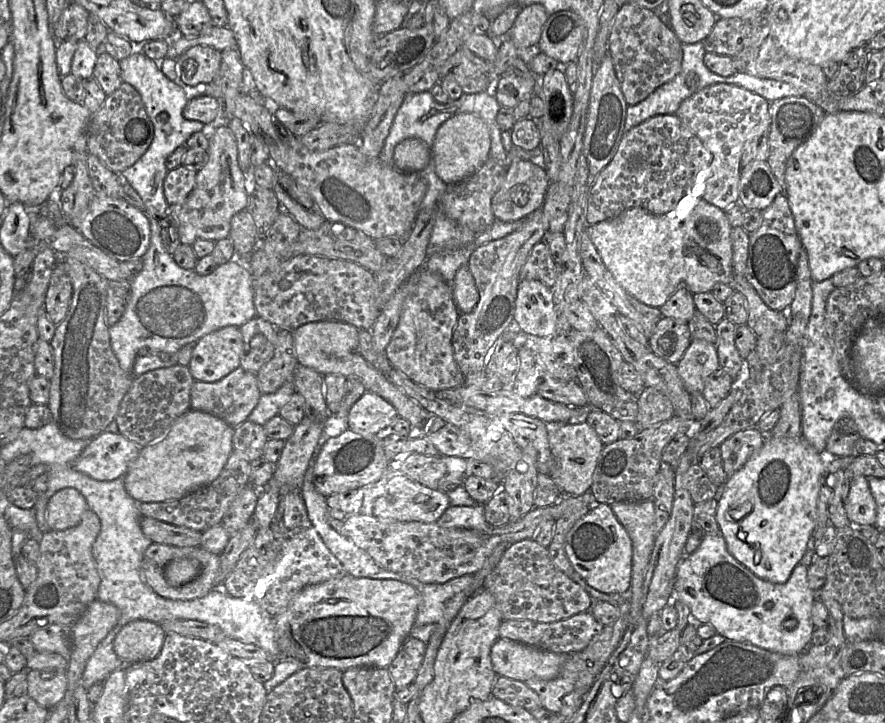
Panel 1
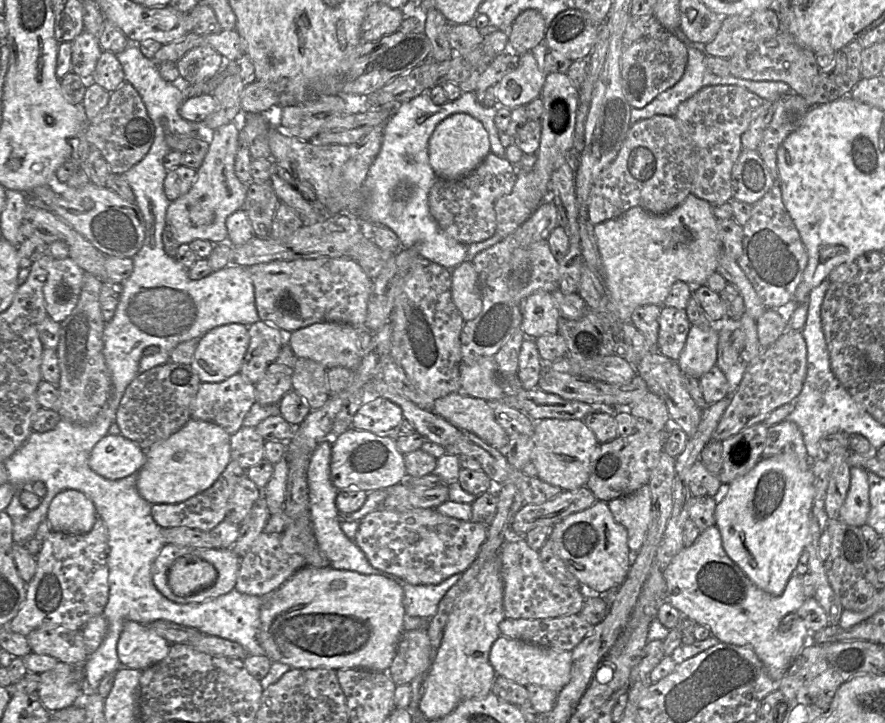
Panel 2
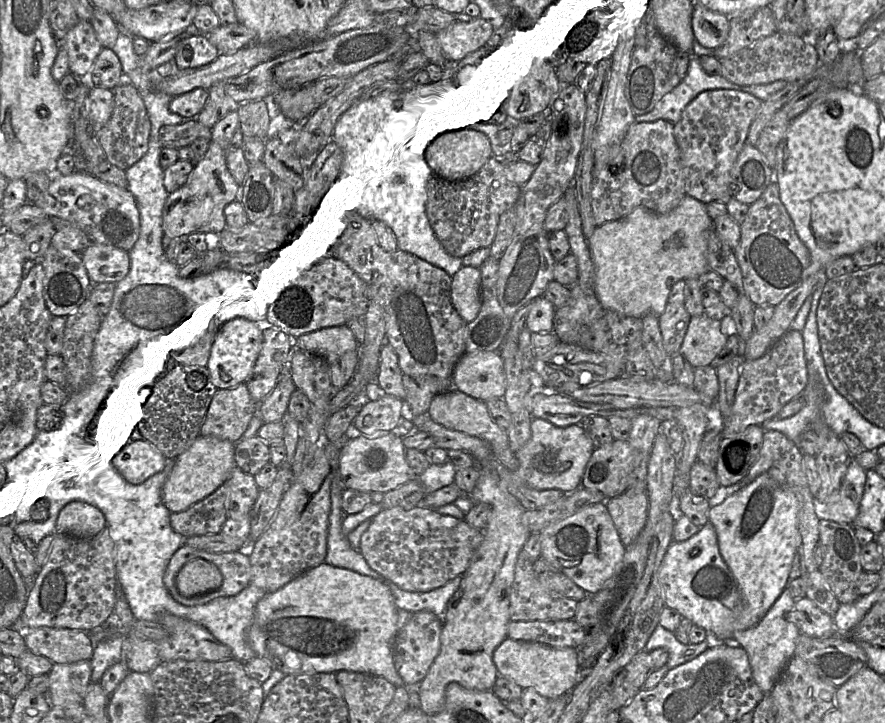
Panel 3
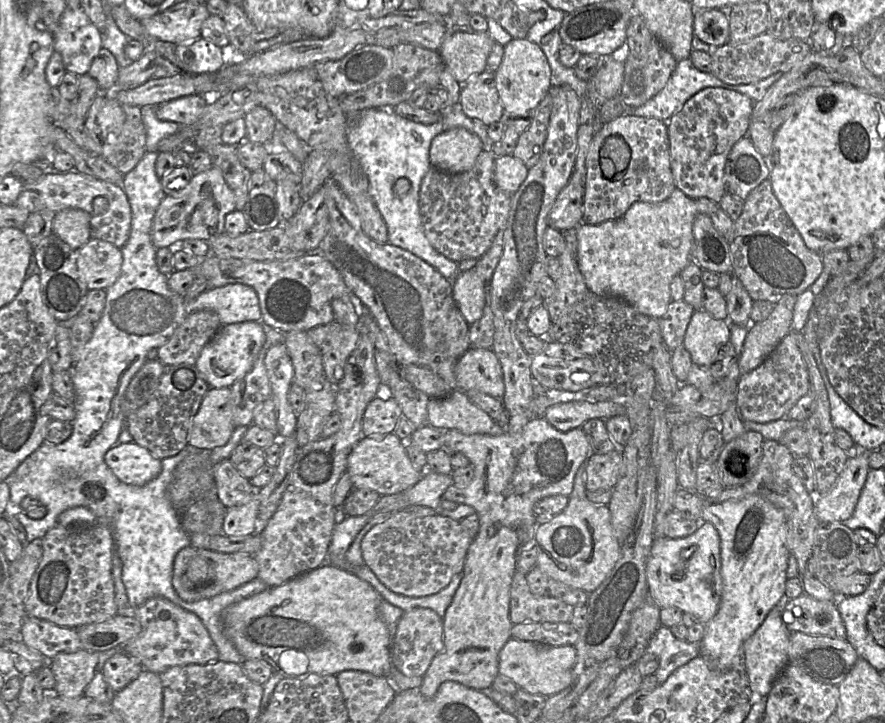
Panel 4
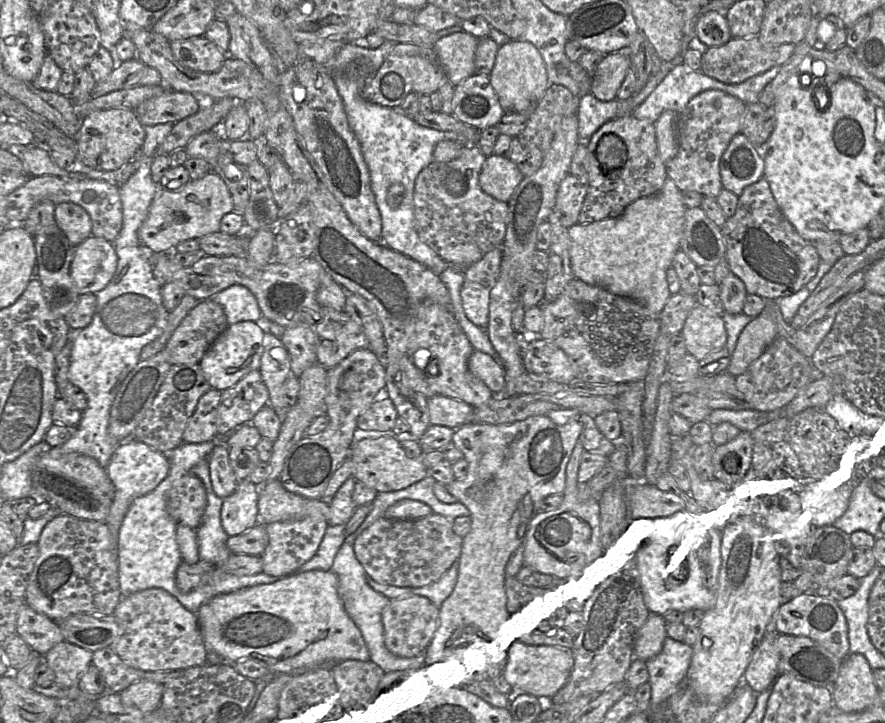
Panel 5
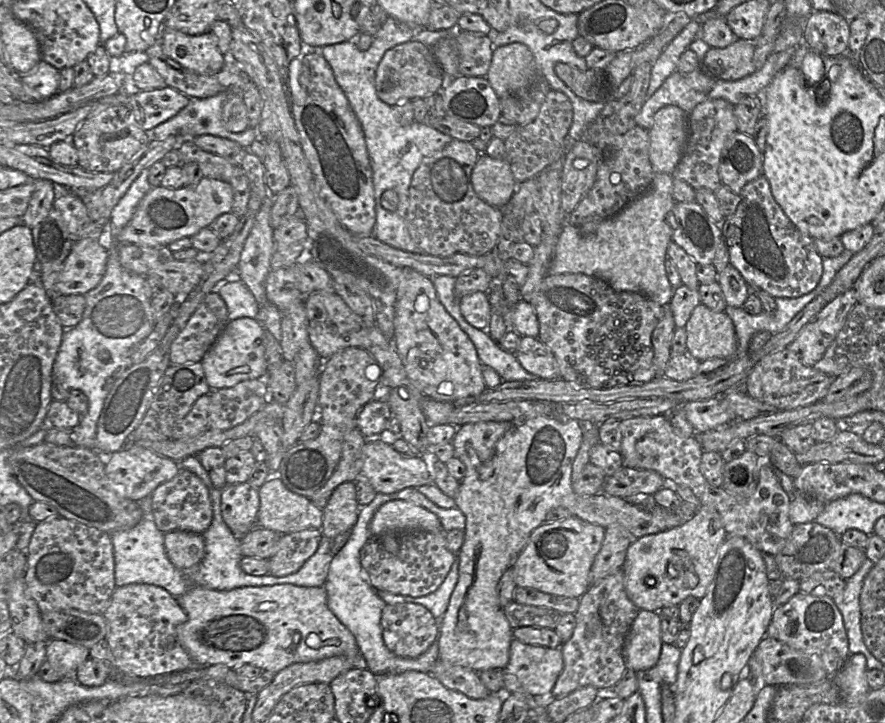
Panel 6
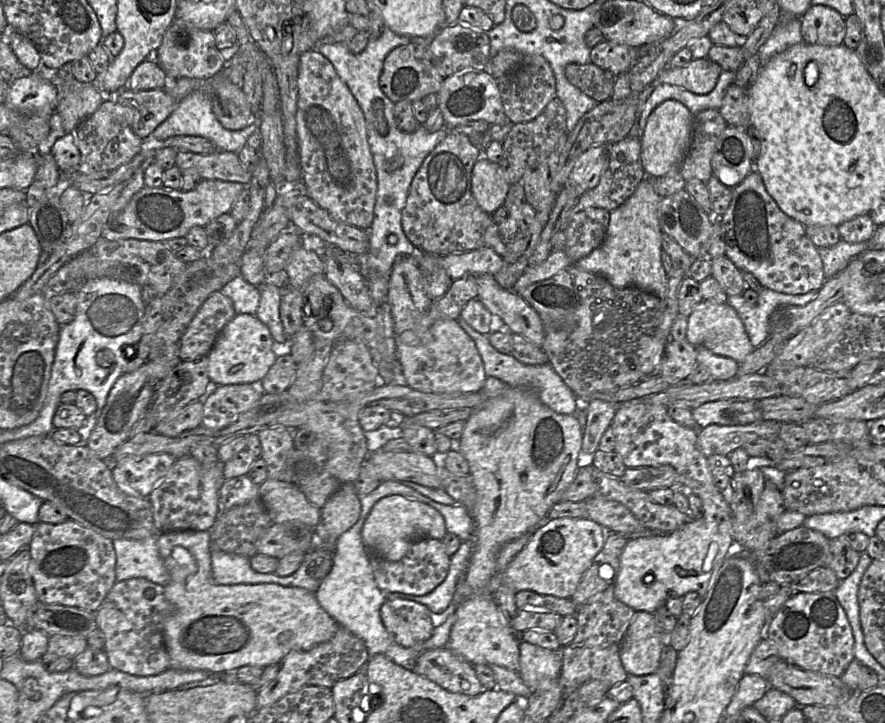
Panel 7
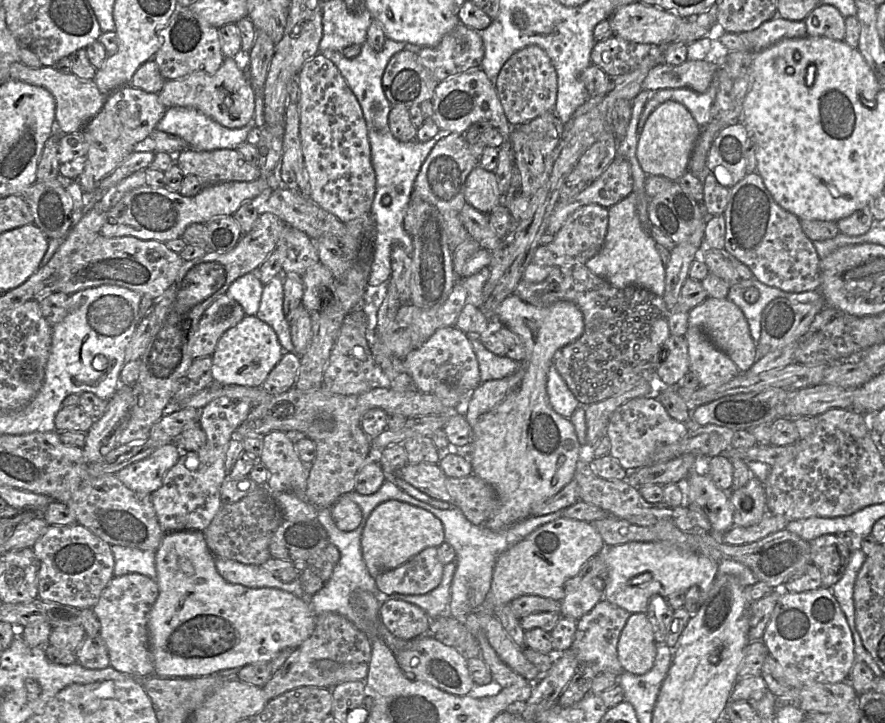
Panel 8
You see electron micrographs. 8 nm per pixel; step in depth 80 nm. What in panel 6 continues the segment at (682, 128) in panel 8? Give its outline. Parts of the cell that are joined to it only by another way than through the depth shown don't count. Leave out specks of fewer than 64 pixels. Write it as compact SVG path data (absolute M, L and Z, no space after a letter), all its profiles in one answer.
M674 105L664 106L655 113L653 126L649 129L649 158L655 173L672 174L678 165L688 135L687 118L688 115Z

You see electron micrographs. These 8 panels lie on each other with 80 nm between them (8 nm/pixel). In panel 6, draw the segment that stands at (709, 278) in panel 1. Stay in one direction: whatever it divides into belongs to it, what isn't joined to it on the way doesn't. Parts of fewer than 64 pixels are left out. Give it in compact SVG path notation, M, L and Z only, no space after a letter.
M655 173L650 187L642 195L632 200L613 217L602 220L592 235L583 235L578 226L565 224L557 240L548 274L582 273L605 281L616 291L637 292L660 306L668 304L672 298L673 288L666 275L665 259L672 237L666 217L675 204L672 187L671 174Z

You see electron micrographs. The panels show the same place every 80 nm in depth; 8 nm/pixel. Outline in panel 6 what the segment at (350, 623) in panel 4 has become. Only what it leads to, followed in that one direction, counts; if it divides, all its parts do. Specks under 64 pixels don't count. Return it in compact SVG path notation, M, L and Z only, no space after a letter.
M276 584L217 591L192 585L177 601L187 615L186 621L176 629L177 639L197 666L220 664L236 669L249 664L276 674L291 664L344 656L352 662L353 668L367 668L353 634L329 609L324 586Z

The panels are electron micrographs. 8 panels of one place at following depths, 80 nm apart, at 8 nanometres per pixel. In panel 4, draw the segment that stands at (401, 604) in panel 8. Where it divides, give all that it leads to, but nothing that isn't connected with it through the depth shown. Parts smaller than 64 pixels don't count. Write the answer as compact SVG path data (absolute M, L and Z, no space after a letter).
M413 608L400 618L392 642L391 662L394 669L408 677L422 677L433 658L443 648L443 619L428 608Z

